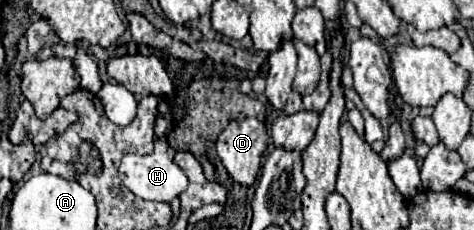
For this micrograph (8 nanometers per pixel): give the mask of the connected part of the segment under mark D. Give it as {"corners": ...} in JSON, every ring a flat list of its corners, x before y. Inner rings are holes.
{"corners":[[253,117,231,121,217,139,217,153,225,169,241,185,251,185,255,181,265,147,267,129]]}

